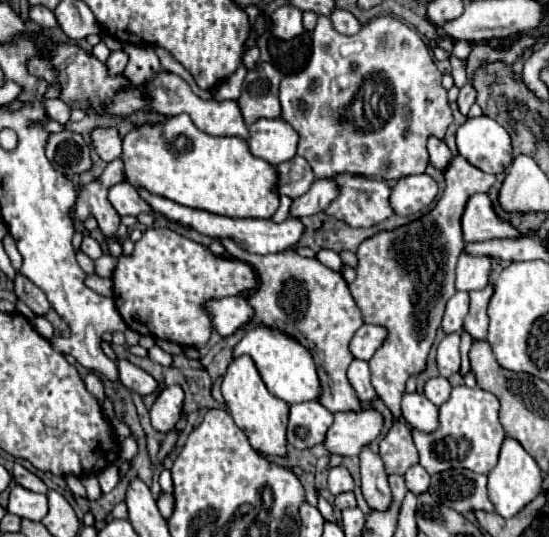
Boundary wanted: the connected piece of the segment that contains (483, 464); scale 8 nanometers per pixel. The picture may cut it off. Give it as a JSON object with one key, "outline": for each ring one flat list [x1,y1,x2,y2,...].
{"outline":[[457,386,453,388,451,398,439,408,439,420,441,428,433,434,413,430,413,440,419,450,419,464,429,474,449,468,469,468,479,474,489,474,497,464,499,448,505,438,505,430,499,424,499,400,479,386]]}

